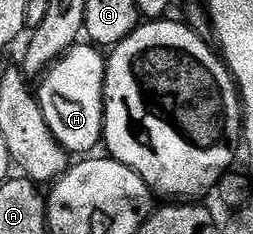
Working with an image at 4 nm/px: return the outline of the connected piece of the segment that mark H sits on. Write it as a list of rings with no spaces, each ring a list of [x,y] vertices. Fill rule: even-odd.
[[[76,42],[63,52],[36,84],[38,105],[48,130],[61,148],[70,154],[86,154],[99,147],[102,139],[102,87],[106,56],[89,42]],[[90,148],[90,149],[89,149]],[[78,152],[78,153],[74,153]]]

